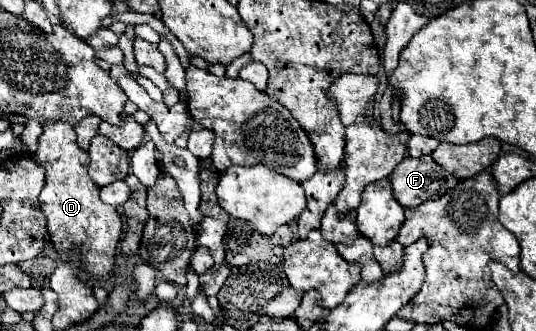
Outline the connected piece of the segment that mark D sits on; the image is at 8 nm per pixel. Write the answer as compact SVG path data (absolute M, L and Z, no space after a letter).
M50 122L38 140L36 160L46 168L46 184L40 192L40 208L48 220L48 234L56 252L74 250L80 256L80 268L92 278L106 280L114 272L116 246L122 234L122 218L116 208L106 206L96 186L88 176L88 152L76 146L72 126L64 122Z

